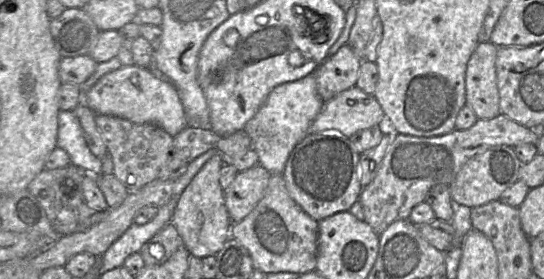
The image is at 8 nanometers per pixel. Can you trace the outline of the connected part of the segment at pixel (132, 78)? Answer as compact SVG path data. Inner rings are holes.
M138 65L122 66L101 77L83 96L86 104L95 114L110 115L127 119L135 124L154 124L172 137L189 126L189 121L172 82L157 77L148 68Z

